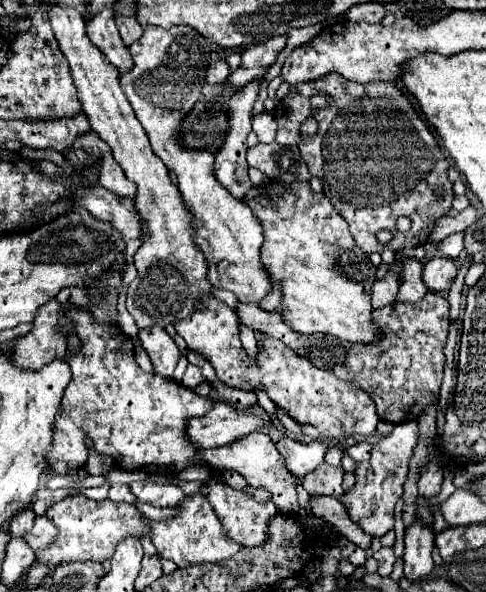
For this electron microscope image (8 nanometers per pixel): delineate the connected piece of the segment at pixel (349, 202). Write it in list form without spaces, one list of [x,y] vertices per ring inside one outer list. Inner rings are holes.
[[[329,73],[317,81],[291,87],[273,115],[279,125],[277,143],[285,143],[285,139],[297,143],[311,173],[323,181],[323,193],[349,223],[355,243],[365,253],[383,249],[375,237],[381,229],[393,233],[395,239],[389,245],[395,249],[425,241],[427,233],[431,233],[431,225],[451,211],[453,185],[447,179],[449,157],[443,153],[429,125],[419,117],[413,103],[395,83],[373,81],[361,85],[345,81],[339,73]],[[323,91],[333,97],[333,103],[323,109],[313,109],[309,97]],[[307,117],[317,119],[317,133],[313,137],[305,137],[299,131]],[[439,185],[445,187],[445,201],[437,201],[433,195],[433,189]],[[403,215],[411,219],[413,227],[399,235],[395,221]]]

